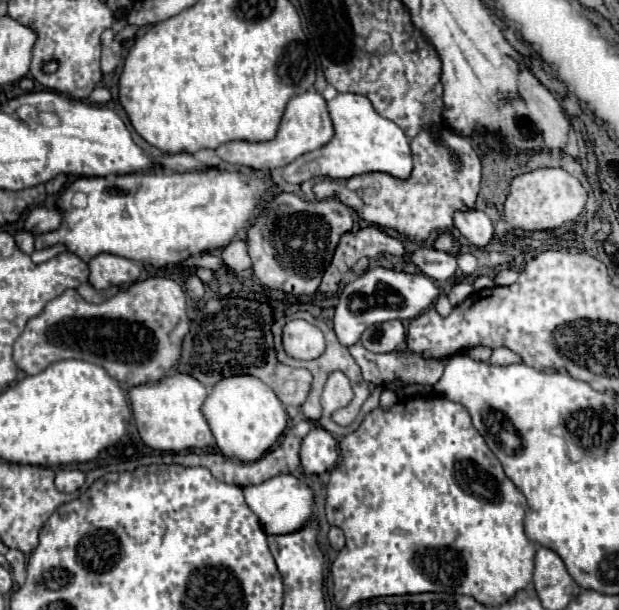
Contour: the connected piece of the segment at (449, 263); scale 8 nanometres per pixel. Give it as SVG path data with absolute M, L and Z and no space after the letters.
M416 248L412 252L412 264L426 276L434 278L434 280L448 280L450 276L454 276L458 264L456 264L456 256L446 254L446 252L438 252L434 248Z

